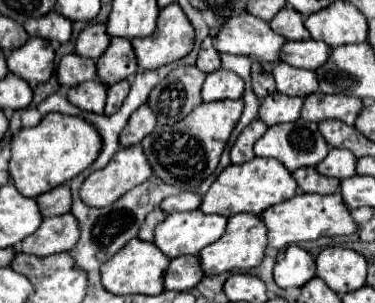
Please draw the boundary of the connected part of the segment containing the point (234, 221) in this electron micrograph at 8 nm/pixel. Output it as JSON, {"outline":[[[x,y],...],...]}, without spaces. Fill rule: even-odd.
{"outline":[[[241,213],[241,215],[229,217],[223,237],[219,241],[215,241],[213,245],[207,245],[199,253],[199,263],[201,263],[203,275],[213,277],[213,275],[219,275],[219,273],[233,271],[233,269],[253,269],[253,267],[257,267],[261,263],[261,259],[265,257],[265,247],[267,247],[265,233],[267,231],[263,229],[263,221],[259,221],[259,215]]]}

